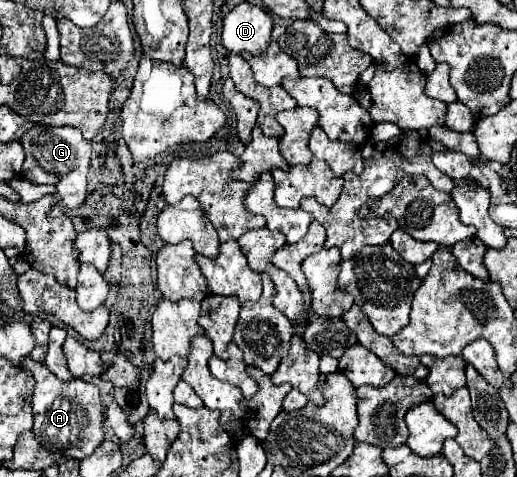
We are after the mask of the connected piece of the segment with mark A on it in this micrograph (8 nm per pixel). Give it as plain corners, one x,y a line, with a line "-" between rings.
29,356
21,362
27,370
33,372
35,378
35,392
33,392
33,434
41,442
43,448
49,452
67,454
73,460
87,458
105,438
105,416
103,404
99,398
99,388
91,382
73,378
71,382
59,382
55,374
49,374
43,362
35,362

